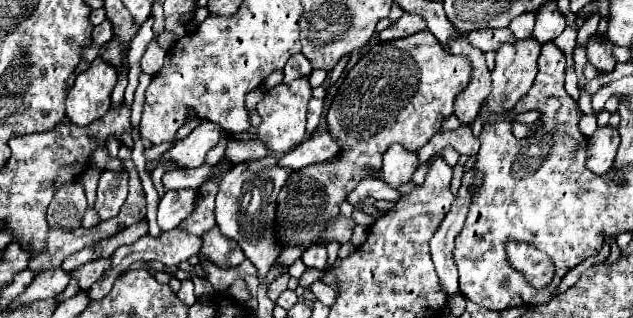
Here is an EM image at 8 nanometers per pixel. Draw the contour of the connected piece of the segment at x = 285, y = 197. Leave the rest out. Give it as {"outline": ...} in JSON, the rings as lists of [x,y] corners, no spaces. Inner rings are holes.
{"outline":[[[429,30],[375,44],[347,72],[325,118],[329,134],[339,142],[341,152],[331,162],[295,170],[277,196],[277,244],[281,248],[319,244],[329,222],[341,214],[339,204],[347,200],[347,194],[361,180],[375,178],[381,170],[383,154],[393,144],[417,152],[439,132],[443,118],[453,112],[455,96],[469,82],[469,72],[469,60],[445,52]]]}

